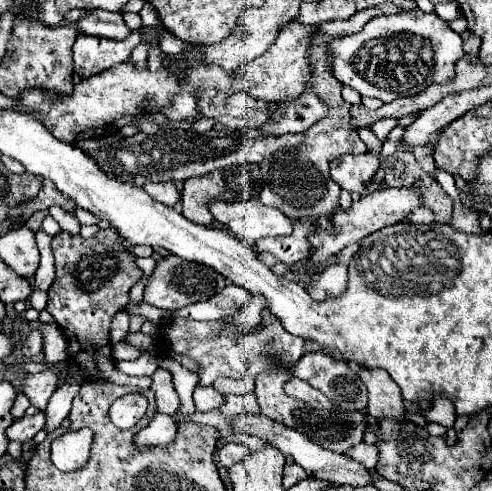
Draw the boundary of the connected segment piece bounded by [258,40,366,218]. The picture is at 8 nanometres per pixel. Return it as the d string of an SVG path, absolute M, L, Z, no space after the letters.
M316 40L310 46L310 62L314 64L314 76L308 88L314 90L324 100L330 116L322 118L320 122L308 128L304 144L296 148L278 150L260 164L260 176L264 176L264 188L260 190L258 198L266 206L280 208L290 218L318 218L320 214L336 212L340 208L338 206L340 186L330 178L328 164L344 154L366 152L366 144L360 140L358 130L350 126L350 104L346 110L346 100L340 96L342 84L332 76L332 56L324 46L316 44Z

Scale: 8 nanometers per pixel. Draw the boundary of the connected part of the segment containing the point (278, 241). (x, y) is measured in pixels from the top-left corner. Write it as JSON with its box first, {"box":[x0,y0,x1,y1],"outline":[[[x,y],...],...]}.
{"box":[256,220,316,266],"outline":[[[290,220],[296,224],[294,232],[290,236],[278,236],[278,238],[262,238],[256,242],[258,252],[270,252],[278,258],[278,262],[284,262],[288,266],[294,266],[308,258],[308,232],[316,228],[314,220]]]}

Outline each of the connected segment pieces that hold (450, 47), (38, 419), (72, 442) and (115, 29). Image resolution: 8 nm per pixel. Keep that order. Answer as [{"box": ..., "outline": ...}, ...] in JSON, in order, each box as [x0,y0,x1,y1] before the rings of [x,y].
[{"box":[326,10,464,102],"outline":[[[420,10],[400,12],[396,16],[372,18],[360,32],[334,40],[326,48],[334,56],[334,76],[344,86],[350,86],[358,90],[362,96],[378,98],[382,102],[392,102],[400,96],[412,96],[412,94],[422,92],[430,84],[438,84],[438,82],[446,82],[454,78],[454,66],[464,56],[460,34],[456,34],[450,28],[450,24],[444,22],[436,12],[424,14]]]},{"box":[8,412,46,442],"outline":[[[38,412],[34,416],[24,416],[8,428],[8,438],[18,440],[18,442],[30,442],[34,438],[34,434],[44,428],[44,424],[46,424],[44,412]]]},{"box":[52,428,93,472],"outline":[[[82,428],[76,432],[66,432],[64,436],[52,442],[52,462],[62,472],[74,472],[86,466],[90,458],[90,444],[93,432],[90,428]]]},{"box":[76,8,130,40],"outline":[[[88,8],[88,14],[84,18],[80,18],[76,24],[82,34],[90,34],[90,36],[122,40],[130,34],[130,28],[124,24],[120,12],[106,12],[106,10]]]}]

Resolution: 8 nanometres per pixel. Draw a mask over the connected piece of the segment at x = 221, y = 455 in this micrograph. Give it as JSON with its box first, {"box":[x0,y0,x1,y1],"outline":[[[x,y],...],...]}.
{"box":[216,442,248,468],"outline":[[[226,442],[218,448],[218,456],[216,456],[216,462],[222,466],[222,468],[230,468],[232,464],[238,464],[240,460],[244,460],[244,456],[248,456],[248,448],[238,444],[238,442]]]}

